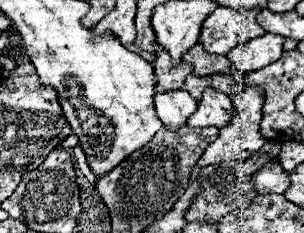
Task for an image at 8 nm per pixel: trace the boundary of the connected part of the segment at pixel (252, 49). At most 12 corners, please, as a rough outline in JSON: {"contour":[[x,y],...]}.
{"contour":[[266,32],[232,48],[228,58],[248,74],[282,56],[282,36]]}

